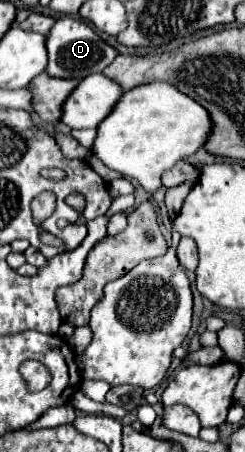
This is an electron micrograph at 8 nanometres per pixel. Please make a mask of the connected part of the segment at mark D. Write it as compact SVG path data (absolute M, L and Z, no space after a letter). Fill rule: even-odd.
M59 17L47 37L47 55L49 63L45 73L59 79L85 79L87 75L101 73L115 57L117 51L107 45L85 21L75 17Z

